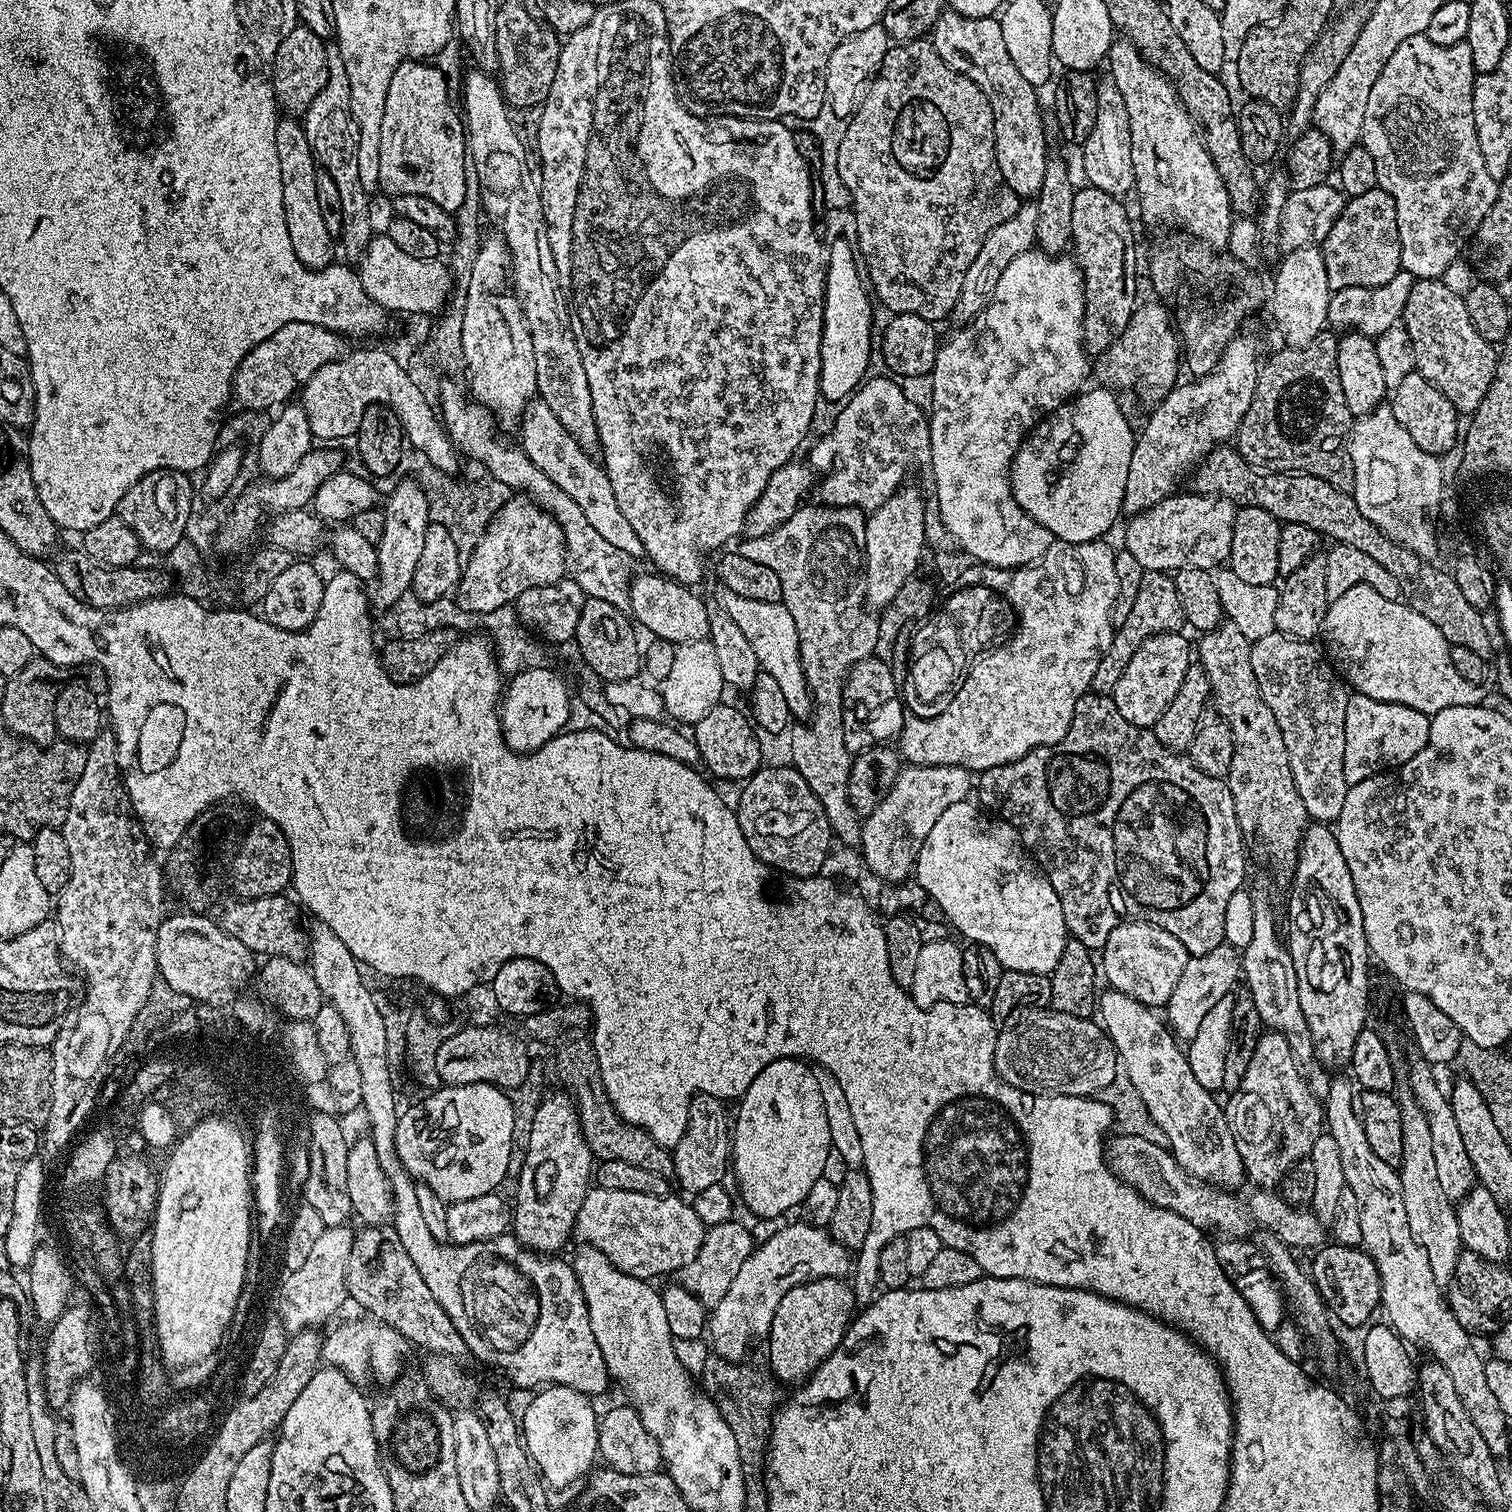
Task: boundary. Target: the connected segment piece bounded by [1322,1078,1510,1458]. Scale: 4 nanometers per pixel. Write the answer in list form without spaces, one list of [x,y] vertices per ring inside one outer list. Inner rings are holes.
[[[1333,1079],[1328,1085],[1328,1095],[1323,1097],[1324,1122],[1327,1135],[1338,1142],[1338,1151],[1342,1157],[1342,1174],[1345,1185],[1354,1190],[1354,1198],[1358,1198],[1358,1214],[1362,1218],[1362,1245],[1365,1252],[1376,1264],[1376,1269],[1380,1275],[1380,1303],[1382,1312],[1385,1312],[1387,1323],[1391,1325],[1393,1331],[1400,1335],[1401,1340],[1409,1345],[1417,1344],[1420,1348],[1428,1348],[1427,1355],[1433,1360],[1437,1360],[1446,1370],[1450,1370],[1450,1378],[1454,1378],[1454,1390],[1458,1390],[1458,1398],[1462,1398],[1462,1406],[1466,1406],[1466,1414],[1470,1414],[1470,1422],[1478,1426],[1478,1434],[1482,1434],[1482,1439],[1486,1446],[1490,1446],[1493,1456],[1500,1458],[1508,1448],[1508,1424],[1509,1417],[1498,1410],[1498,1401],[1494,1399],[1494,1394],[1490,1391],[1490,1386],[1486,1383],[1484,1366],[1485,1357],[1480,1357],[1478,1349],[1472,1345],[1473,1333],[1467,1332],[1454,1318],[1451,1308],[1448,1307],[1445,1295],[1442,1293],[1441,1285],[1437,1284],[1433,1271],[1426,1258],[1426,1252],[1422,1250],[1419,1242],[1410,1234],[1410,1222],[1406,1222],[1406,1202],[1402,1202],[1402,1182],[1397,1169],[1390,1167],[1378,1154],[1374,1154],[1374,1149],[1370,1142],[1366,1142],[1366,1130],[1360,1121],[1358,1111],[1358,1100],[1352,1096],[1354,1084],[1351,1079]]]

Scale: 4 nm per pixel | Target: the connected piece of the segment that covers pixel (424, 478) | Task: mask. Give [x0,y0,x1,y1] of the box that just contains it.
[418,466,514,562]

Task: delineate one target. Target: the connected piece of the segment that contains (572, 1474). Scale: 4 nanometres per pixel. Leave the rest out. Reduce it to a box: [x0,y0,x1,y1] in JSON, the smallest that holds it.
[522,1384,600,1488]

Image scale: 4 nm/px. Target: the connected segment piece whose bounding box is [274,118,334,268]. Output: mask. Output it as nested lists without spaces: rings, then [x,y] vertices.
[[[277,119],[274,138],[278,146],[278,170],[282,170],[282,206],[286,210],[286,230],[290,230],[294,254],[298,254],[298,262],[308,268],[324,268],[333,263],[334,238],[330,230],[326,230],[322,210],[318,207],[316,156],[310,150],[310,142],[306,142],[306,130],[299,119]]]

